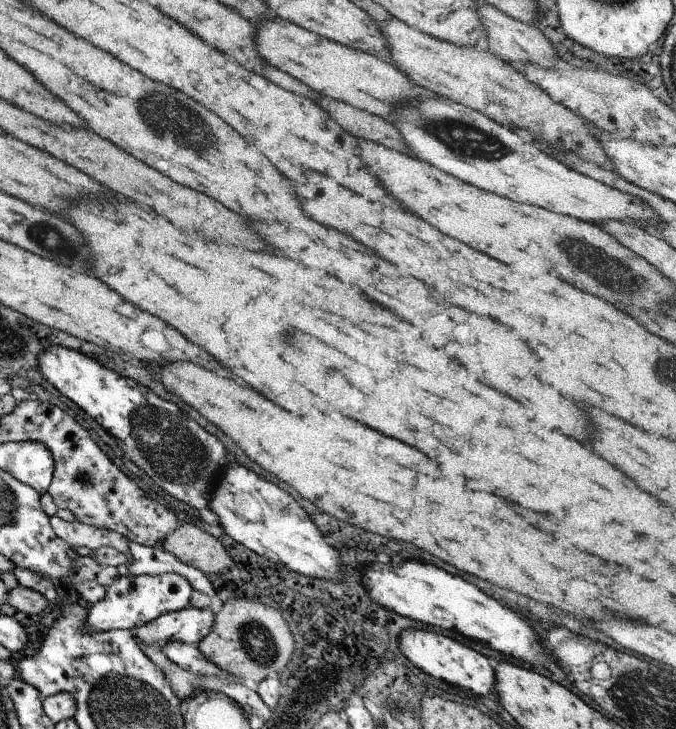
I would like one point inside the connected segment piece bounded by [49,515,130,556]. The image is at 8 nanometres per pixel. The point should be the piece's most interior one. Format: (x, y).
(81, 536)

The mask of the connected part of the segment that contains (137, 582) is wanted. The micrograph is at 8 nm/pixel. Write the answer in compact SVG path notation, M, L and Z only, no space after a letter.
M163 573L162 575L118 575L111 586L103 586L104 598L92 604L87 611L87 626L97 632L113 629L127 629L141 626L160 614L181 610L189 604L192 588L180 574Z

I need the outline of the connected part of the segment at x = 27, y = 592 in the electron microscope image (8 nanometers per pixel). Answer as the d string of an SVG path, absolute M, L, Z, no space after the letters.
M15 586L5 594L7 610L23 620L32 616L40 617L48 611L47 600L34 590Z

